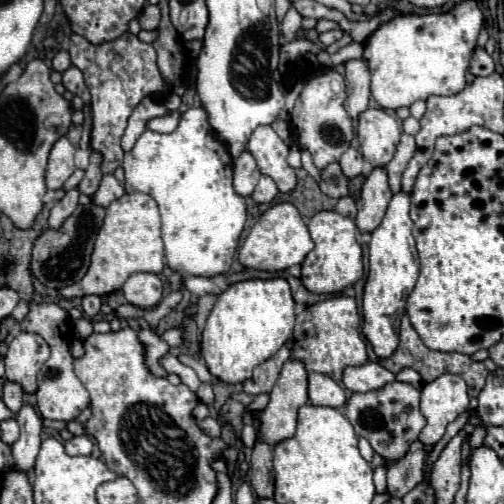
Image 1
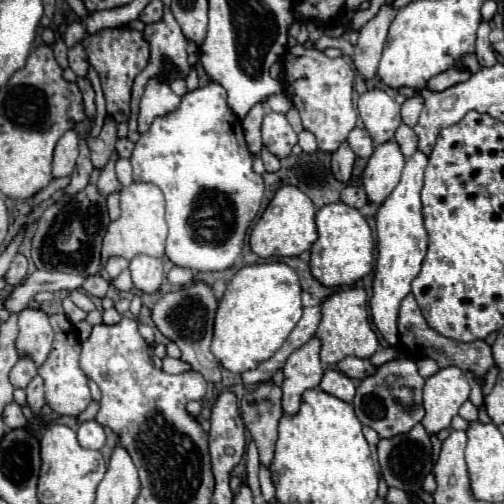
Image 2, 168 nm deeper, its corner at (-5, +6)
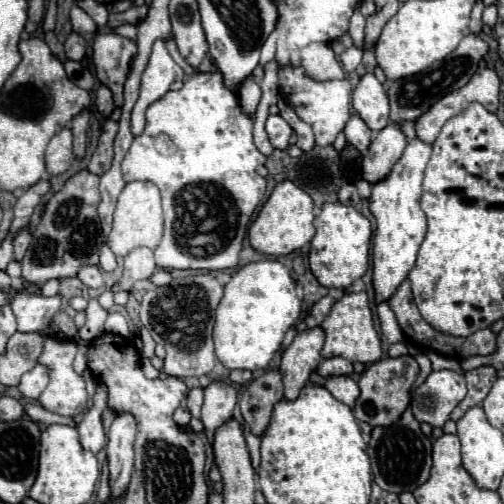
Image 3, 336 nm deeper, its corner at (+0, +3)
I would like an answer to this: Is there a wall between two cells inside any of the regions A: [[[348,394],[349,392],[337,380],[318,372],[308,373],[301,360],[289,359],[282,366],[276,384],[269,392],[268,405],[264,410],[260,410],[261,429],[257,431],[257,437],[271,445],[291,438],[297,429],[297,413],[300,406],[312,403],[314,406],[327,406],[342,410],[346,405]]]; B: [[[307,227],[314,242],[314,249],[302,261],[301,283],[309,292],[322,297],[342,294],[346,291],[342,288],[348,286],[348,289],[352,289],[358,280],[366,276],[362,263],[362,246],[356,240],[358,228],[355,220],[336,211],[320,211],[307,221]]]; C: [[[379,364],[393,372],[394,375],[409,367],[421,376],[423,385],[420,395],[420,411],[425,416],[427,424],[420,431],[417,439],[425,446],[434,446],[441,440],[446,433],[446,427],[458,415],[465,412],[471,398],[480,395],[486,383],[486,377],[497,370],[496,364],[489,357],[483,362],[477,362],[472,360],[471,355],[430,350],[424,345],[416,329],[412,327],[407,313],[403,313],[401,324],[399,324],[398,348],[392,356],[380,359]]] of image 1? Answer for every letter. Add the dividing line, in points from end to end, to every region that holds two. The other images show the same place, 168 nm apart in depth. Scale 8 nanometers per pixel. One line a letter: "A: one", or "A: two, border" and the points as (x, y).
A: two, border (309, 373), (307, 383), (309, 402)
B: one
C: two, border (423, 383), (442, 373), (457, 373), (464, 380), (466, 390), (471, 397)

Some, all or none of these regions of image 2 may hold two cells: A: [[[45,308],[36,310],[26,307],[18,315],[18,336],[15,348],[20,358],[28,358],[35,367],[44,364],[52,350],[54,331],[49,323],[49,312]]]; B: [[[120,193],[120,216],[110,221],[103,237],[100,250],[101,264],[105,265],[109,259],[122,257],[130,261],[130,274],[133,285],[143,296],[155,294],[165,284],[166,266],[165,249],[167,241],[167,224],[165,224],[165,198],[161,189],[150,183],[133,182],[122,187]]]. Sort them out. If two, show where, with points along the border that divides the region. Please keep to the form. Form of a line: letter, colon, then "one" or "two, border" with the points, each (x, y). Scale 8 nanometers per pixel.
A: one
B: two, border (164, 260), (148, 254), (140, 254), (135, 255), (130, 261)

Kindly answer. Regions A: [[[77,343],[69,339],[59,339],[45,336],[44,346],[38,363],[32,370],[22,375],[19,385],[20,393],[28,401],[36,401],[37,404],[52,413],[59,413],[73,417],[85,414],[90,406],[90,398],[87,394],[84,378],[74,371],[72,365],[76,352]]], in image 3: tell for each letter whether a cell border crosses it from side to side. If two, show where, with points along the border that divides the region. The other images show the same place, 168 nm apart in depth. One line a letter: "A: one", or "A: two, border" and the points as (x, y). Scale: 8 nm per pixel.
A: two, border (38, 363), (41, 363), (48, 370), (48, 381), (37, 397), (37, 400)

